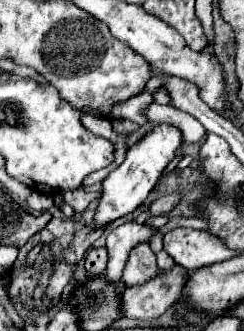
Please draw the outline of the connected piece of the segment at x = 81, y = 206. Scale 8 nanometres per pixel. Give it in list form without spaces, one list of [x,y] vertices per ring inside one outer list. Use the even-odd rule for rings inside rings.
[[[83,188],[72,189],[72,191],[66,191],[66,193],[60,193],[60,197],[64,201],[68,201],[76,213],[82,213],[86,211],[86,207],[90,205],[90,201],[94,199],[99,199],[100,192],[86,192]]]

